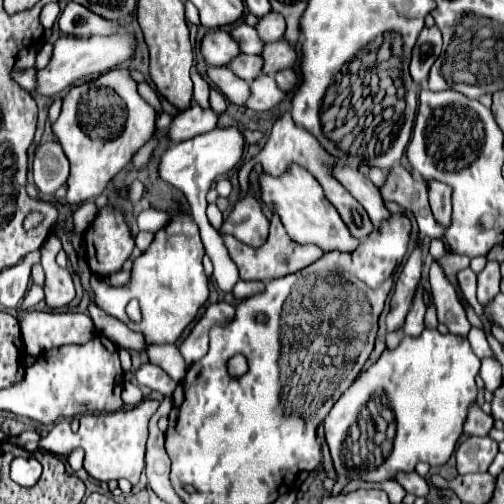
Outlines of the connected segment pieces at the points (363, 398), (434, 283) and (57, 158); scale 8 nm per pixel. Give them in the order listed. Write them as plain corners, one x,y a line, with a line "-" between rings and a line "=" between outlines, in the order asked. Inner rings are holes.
424,329
418,337
404,337
396,349
386,349
372,367
358,375
358,379
338,399
338,403
324,419
326,443
330,447
336,477
346,481
350,477
356,477
370,483
382,483
386,479
394,479
398,471
412,473
416,463
420,461
426,461
430,465
444,465
454,453
456,443
464,431
466,413
476,401
478,387
474,377
478,375
478,369
480,359
472,351
466,337
454,333
442,335
436,329
-
380,393
386,393
390,407
396,415
396,439
392,453
376,469
348,469
340,459
346,431
350,429
350,425
354,425
358,411
374,395
=
432,263
430,267
430,291
432,303
438,311
438,321
448,327
472,327
466,319
466,311
460,305
454,285
446,277
440,263
=
56,139
40,143
36,147
32,161
32,175
42,195
54,195
54,191
66,183
68,159

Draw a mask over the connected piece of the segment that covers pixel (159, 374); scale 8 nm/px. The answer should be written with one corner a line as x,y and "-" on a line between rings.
146,361
138,371
136,371
136,381
138,385
150,387
162,395
172,395
174,391
174,381
170,381
168,375
164,375
164,369

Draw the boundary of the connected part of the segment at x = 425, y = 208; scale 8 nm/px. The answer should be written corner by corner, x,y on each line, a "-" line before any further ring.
394,165
380,193
384,201
396,201
406,211
414,213
420,233
424,237
444,237
446,227
442,227
442,223
434,223
434,215
428,205
428,193
426,193
424,181
416,181
408,169
404,169
402,165

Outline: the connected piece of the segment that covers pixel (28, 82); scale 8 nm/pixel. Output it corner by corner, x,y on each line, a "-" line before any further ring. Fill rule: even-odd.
28,69
28,71
22,71
22,73
16,73
12,71
12,79
24,87
26,91
34,91
34,75
38,73
38,69

